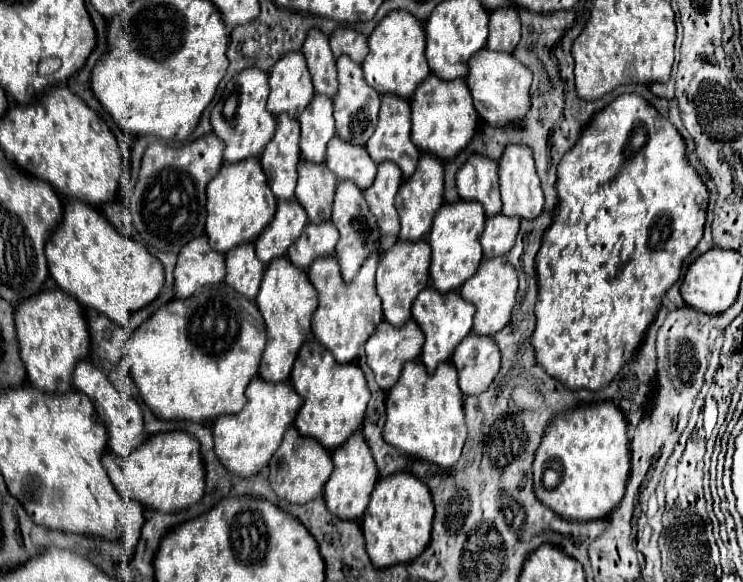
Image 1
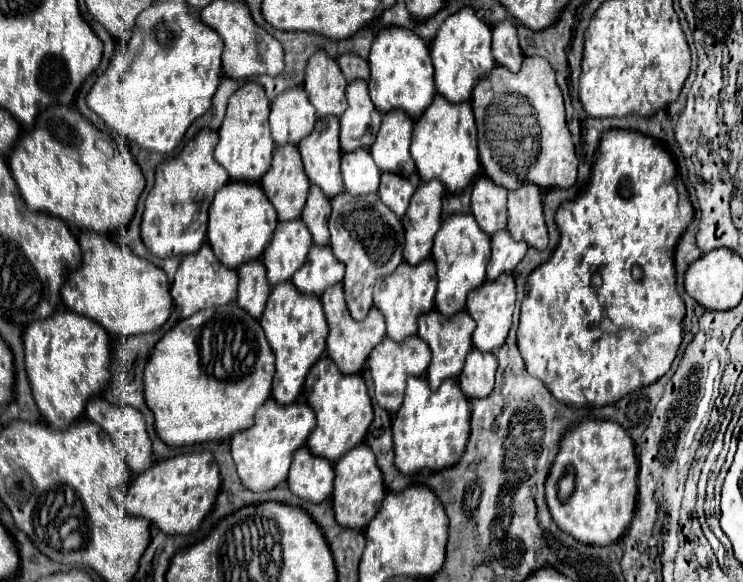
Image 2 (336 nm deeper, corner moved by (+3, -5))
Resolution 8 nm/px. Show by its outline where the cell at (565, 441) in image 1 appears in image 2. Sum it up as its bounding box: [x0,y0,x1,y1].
[545,420,637,546]

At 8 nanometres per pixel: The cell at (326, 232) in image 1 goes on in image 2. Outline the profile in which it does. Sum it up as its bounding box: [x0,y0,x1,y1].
[293,246,345,296]

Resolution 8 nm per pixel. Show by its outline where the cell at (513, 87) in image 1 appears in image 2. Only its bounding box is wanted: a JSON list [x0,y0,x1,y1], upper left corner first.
[471,56,579,190]

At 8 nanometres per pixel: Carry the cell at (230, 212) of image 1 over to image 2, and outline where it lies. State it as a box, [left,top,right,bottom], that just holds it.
[207,182,277,268]

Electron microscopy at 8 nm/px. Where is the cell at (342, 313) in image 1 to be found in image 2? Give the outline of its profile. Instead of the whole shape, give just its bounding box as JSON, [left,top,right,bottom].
[321,284,385,374]

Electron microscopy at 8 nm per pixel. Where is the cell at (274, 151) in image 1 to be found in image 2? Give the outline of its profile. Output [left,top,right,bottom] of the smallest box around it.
[259,144,311,222]

